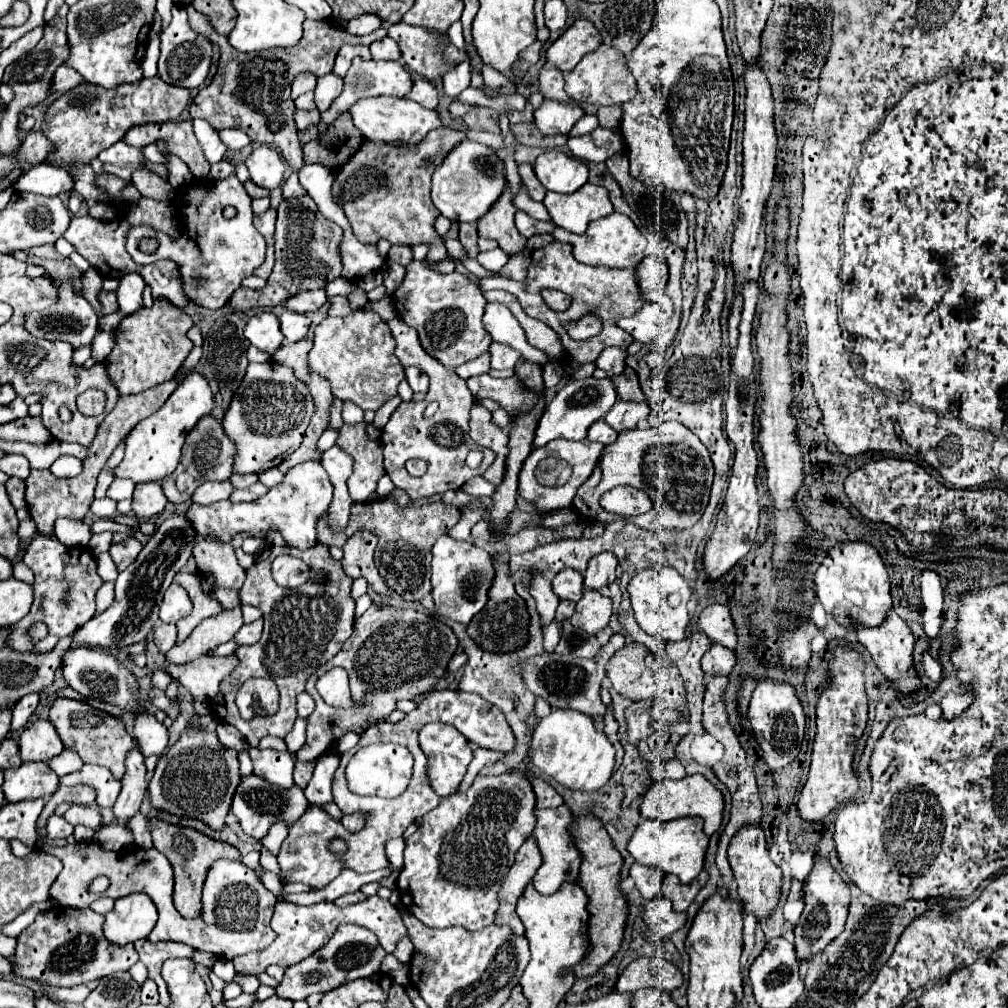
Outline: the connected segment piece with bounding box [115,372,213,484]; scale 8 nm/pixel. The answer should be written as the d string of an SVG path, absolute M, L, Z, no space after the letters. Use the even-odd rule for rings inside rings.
M191 372L177 386L177 390L169 396L169 400L163 404L161 410L157 410L149 418L141 420L141 424L137 424L129 432L129 436L125 440L125 458L119 464L119 468L115 470L115 476L129 478L135 484L163 480L179 464L185 434L197 424L197 420L201 416L211 414L211 410L213 410L213 396L211 396L211 388L209 388L207 380L201 374Z

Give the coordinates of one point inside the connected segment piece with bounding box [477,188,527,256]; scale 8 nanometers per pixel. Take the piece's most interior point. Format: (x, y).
(498, 224)

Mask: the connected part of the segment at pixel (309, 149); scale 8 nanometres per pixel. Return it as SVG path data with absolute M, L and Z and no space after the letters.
M341 114L337 122L329 126L329 132L325 136L319 134L317 140L303 146L303 158L307 164L319 162L331 170L339 170L361 146L363 136L353 126L349 114Z

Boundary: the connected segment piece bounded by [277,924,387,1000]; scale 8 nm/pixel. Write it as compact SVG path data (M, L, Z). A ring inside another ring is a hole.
M343 924L337 928L333 938L321 950L301 960L299 964L287 968L283 982L277 986L277 996L289 998L289 1000L303 1000L313 992L329 992L331 988L337 988L345 982L351 982L357 978L371 978L373 974L379 972L385 956L387 952L381 948L373 932L361 926Z

